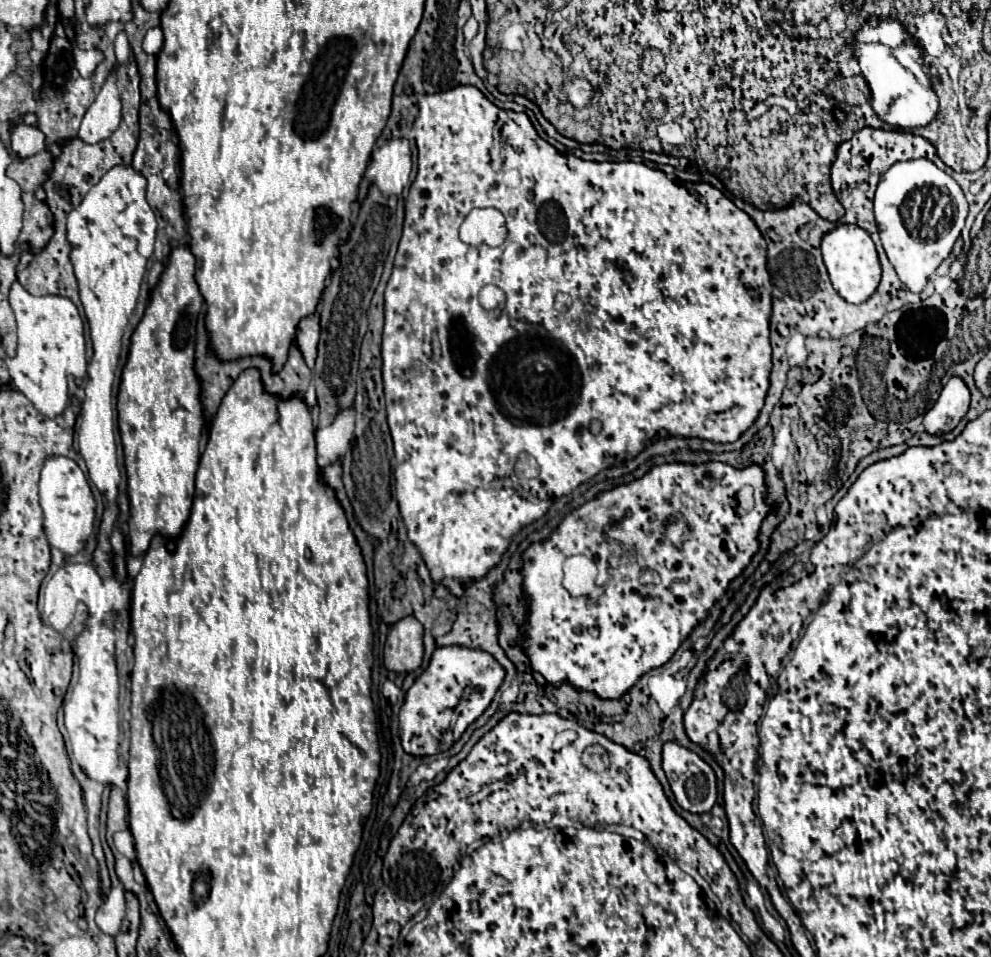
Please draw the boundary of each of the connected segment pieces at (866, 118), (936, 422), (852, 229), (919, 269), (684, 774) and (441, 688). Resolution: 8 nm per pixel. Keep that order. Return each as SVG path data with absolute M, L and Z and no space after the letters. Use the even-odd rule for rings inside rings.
M866 102L865 104L861 105L861 128L864 127L873 127L873 128L884 128L885 130L893 130L892 126L883 123L878 116L873 111L870 102ZM865 104L869 104L869 106L865 106Z
M959 376L949 378L949 382L943 386L937 402L923 418L925 430L929 434L953 430L959 424L959 420L967 414L969 398L971 398L971 394L969 394L967 384Z
M841 224L823 238L821 250L831 276L831 284L841 294L841 298L845 298L851 304L861 304L873 296L881 280L881 264L877 258L875 244L865 230L853 224Z
M907 160L893 164L875 192L875 220L881 244L899 280L911 290L921 292L929 274L951 254L955 240L967 218L967 200L959 184L939 170L931 160Z
M669 740L663 746L663 770L667 774L667 780L671 784L671 790L675 794L675 800L679 802L681 808L693 812L693 814L703 814L709 812L717 800L717 780L713 768L693 750Z
M467 646L437 648L431 656L429 666L405 692L405 702L399 712L399 736L405 752L413 756L437 754L439 740L445 730L451 730L453 738L459 740L465 728L475 718L479 718L483 710L491 704L503 680L505 680L503 666L485 650Z

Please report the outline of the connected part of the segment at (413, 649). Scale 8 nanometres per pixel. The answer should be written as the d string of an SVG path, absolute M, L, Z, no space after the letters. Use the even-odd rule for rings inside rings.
M415 616L395 622L387 634L383 664L391 672L409 672L421 666L423 658L423 626Z

